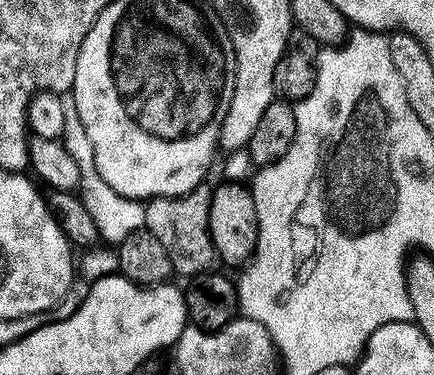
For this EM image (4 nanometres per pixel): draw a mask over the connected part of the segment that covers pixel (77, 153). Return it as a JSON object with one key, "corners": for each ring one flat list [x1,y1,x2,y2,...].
{"corners":[[71,95,63,98,62,112,66,114,66,127,62,140,66,151,70,153,70,159,78,163,83,203,88,208,91,218,94,219,99,240,112,247,119,246,120,241,126,239,126,235,134,235,134,231,144,228,144,205,137,198,127,197,114,191,114,187,110,187,110,183,106,183,106,179,98,175,98,167,94,163,94,147,90,147,86,127,82,127,82,119,78,119,76,104]]}

